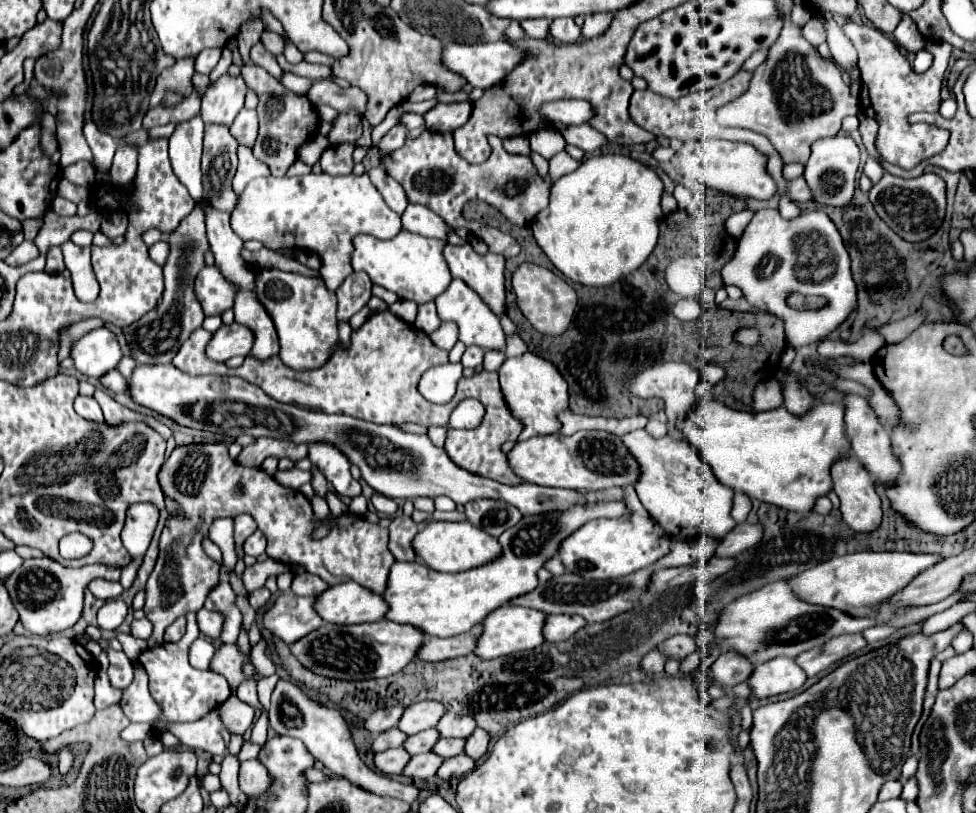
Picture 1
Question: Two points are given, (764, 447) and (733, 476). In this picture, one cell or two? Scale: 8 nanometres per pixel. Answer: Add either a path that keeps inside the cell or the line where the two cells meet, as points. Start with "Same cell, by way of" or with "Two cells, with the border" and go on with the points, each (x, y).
Same cell, by way of (726, 471), (729, 478)

